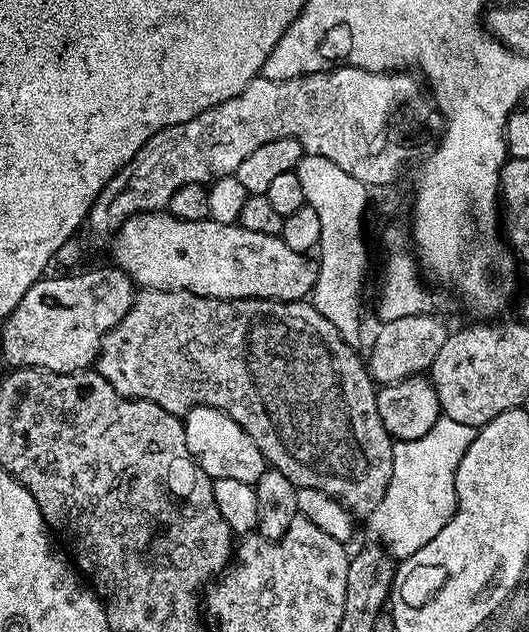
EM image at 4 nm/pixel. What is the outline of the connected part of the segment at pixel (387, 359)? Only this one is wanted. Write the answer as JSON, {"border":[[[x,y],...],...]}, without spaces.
{"border":[[[437,315],[414,316],[395,321],[379,323],[378,333],[374,336],[374,345],[368,356],[368,371],[378,386],[398,384],[410,376],[425,373],[436,362],[440,346],[444,346],[448,328],[438,321]]]}

